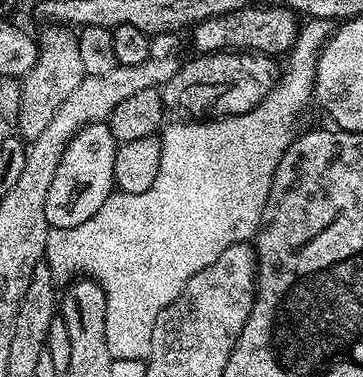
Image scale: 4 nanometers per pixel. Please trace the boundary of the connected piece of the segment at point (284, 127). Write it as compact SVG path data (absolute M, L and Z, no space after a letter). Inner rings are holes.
M311 17L300 24L297 44L287 53L277 86L255 109L242 115L209 117L204 121L170 122L159 135L159 177L155 177L155 185L151 185L147 193L117 191L109 195L96 213L83 221L83 225L50 230L43 261L48 264L53 276L61 281L70 277L92 277L107 297L107 349L114 360L148 359L155 320L163 309L167 309L167 305L171 305L171 301L175 301L175 297L179 297L179 293L183 293L183 285L187 285L195 273L207 269L207 265L211 265L223 249L256 236L269 200L275 169L295 138L293 126L297 123L297 114L313 95L315 60L325 45L321 40L325 31L329 31L329 23L314 23Z

